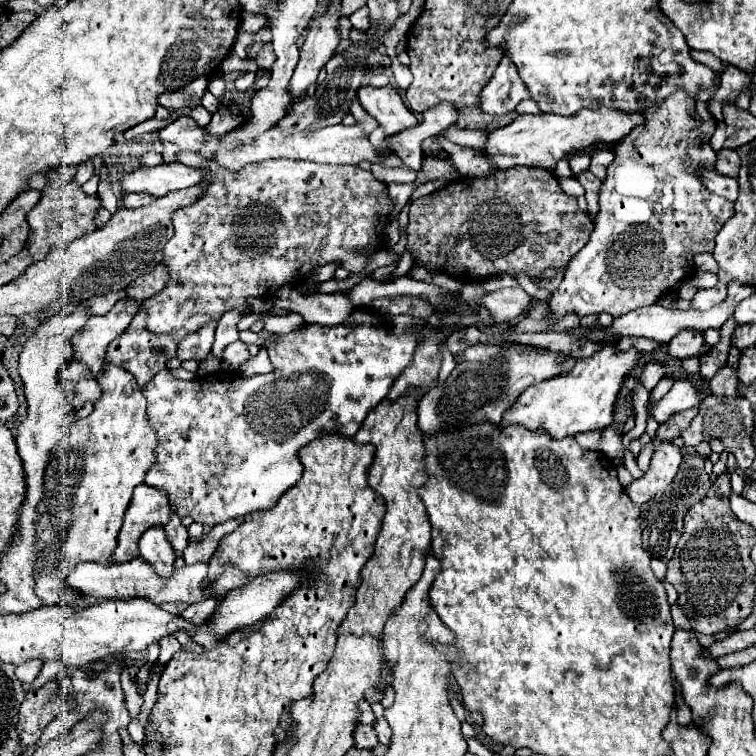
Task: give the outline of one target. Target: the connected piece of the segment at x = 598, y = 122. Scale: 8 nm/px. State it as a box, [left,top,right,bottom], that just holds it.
[486,106,644,170]

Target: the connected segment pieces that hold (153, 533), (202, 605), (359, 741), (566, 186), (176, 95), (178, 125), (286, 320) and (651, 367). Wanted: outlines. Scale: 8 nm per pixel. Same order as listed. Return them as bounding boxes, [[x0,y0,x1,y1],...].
[[138,526,176,578],[180,597,217,622],[354,724,378,748],[558,176,584,198],[158,76,208,110],[158,116,206,150],[266,312,304,334],[639,362,663,394]]

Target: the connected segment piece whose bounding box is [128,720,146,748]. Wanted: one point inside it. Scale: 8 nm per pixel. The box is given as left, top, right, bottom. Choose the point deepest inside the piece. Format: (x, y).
(136, 731)

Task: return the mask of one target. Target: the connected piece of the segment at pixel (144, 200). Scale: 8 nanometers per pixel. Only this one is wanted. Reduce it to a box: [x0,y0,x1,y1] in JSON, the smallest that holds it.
[122,194,154,208]

